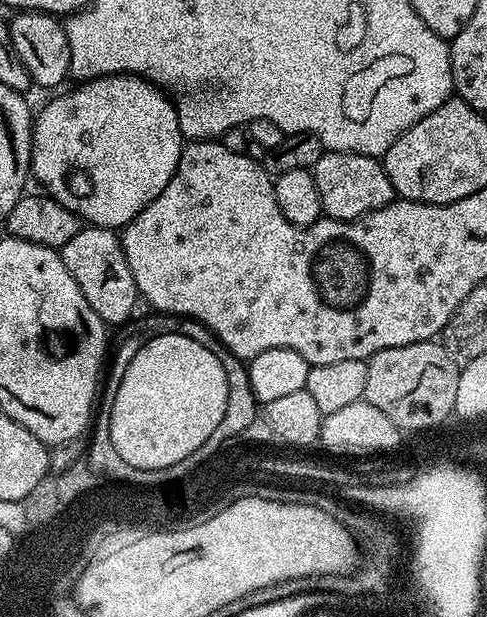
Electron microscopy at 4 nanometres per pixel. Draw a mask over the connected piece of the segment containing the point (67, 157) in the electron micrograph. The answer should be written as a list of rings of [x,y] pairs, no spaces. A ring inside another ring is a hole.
[[[108,74],[104,78],[91,78],[88,82],[81,82],[75,88],[77,90],[68,90],[61,98],[50,99],[41,110],[35,111],[32,124],[32,168],[30,174],[33,179],[37,178],[44,185],[41,186],[43,193],[47,194],[49,198],[58,200],[58,204],[62,204],[62,208],[70,208],[70,212],[79,216],[81,223],[119,231],[130,225],[134,216],[138,216],[138,212],[142,212],[142,208],[146,208],[146,204],[155,200],[158,192],[162,192],[162,188],[166,188],[166,184],[170,184],[170,180],[178,168],[180,154],[184,150],[186,142],[180,133],[176,106],[173,99],[161,87],[154,82],[149,82],[146,78],[141,78],[138,74]]]

